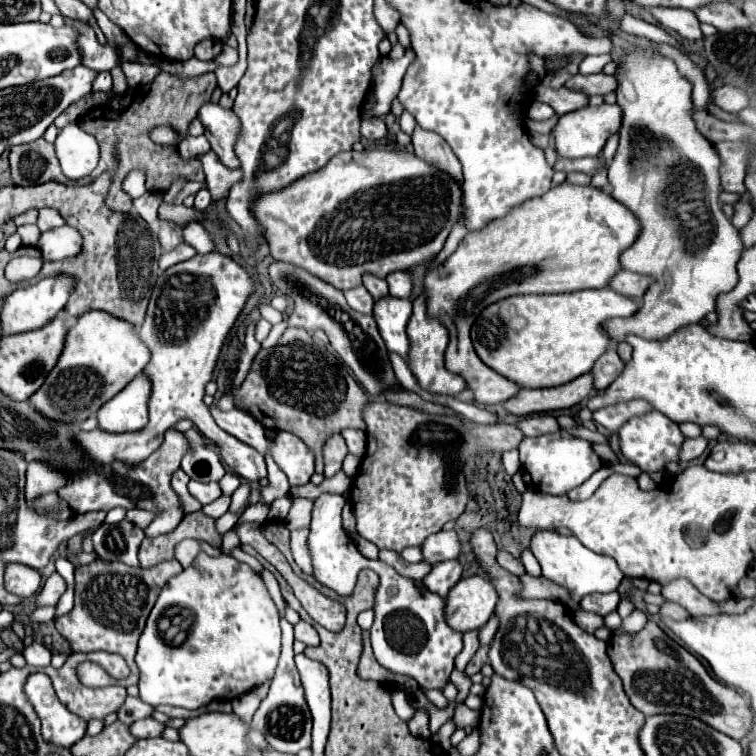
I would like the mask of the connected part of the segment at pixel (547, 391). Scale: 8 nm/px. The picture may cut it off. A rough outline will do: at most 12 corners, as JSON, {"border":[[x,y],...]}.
{"border":[[587,372],[557,388],[521,390],[503,402],[509,414],[537,412],[579,404],[593,388]]}

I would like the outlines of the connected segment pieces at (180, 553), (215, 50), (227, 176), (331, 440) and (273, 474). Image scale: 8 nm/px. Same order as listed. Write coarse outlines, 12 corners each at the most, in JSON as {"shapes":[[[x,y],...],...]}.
{"shapes":[[[183,540],[175,548],[175,558],[183,568],[199,552],[209,556],[221,554],[217,548],[199,540]],[[201,42],[195,48],[199,60],[211,60],[221,52],[223,42]],[[213,150],[203,154],[203,170],[213,202],[225,200],[243,180]],[[341,434],[323,442],[325,478],[341,470],[347,444]],[[265,456],[269,484],[261,490],[261,502],[271,504],[287,496],[291,486],[285,472]]]}

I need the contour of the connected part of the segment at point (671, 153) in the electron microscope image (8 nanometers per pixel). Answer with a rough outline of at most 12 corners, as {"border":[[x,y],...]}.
{"border":[[629,50],[607,174],[653,278],[603,324],[665,340],[737,284],[721,160],[675,62]]}

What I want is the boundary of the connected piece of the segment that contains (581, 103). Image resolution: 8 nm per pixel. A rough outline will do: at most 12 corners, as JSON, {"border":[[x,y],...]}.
{"border":[[535,88],[535,98],[559,116],[589,104],[587,94],[569,88]]}

